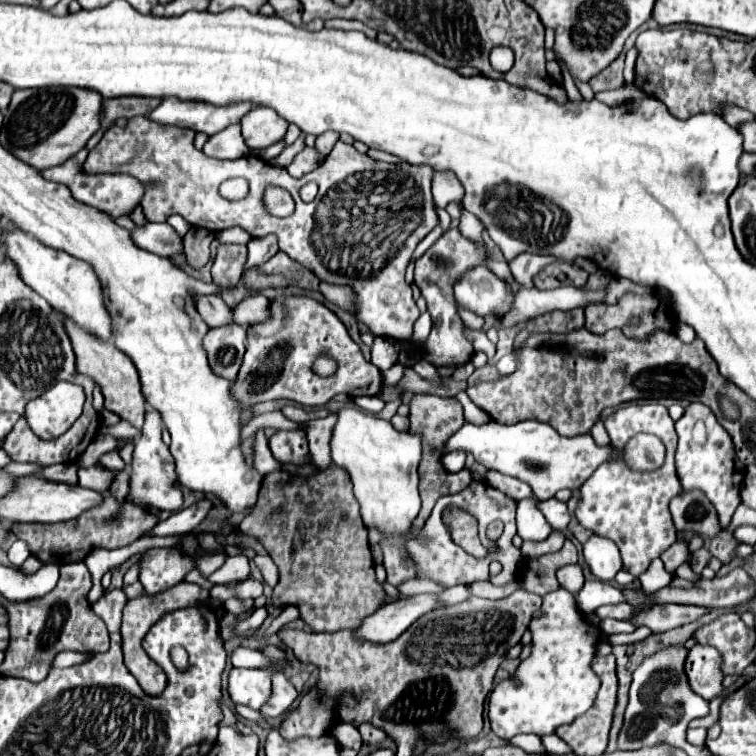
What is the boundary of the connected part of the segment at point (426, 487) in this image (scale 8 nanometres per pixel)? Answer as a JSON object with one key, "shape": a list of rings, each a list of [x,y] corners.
{"shape":[[[425,455],[419,467],[419,493],[423,507],[419,517],[415,519],[413,529],[419,531],[425,525],[425,519],[431,515],[431,509],[441,495],[457,493],[461,491],[461,487],[467,487],[469,483],[471,483],[471,473],[467,469],[459,473],[449,473],[441,467],[441,459],[429,459],[429,455]]]}

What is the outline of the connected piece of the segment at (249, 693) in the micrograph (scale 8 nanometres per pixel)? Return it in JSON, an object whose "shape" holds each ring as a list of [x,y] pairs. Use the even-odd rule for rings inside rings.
{"shape":[[[231,669],[229,695],[233,703],[261,709],[271,697],[271,677],[263,669]]]}

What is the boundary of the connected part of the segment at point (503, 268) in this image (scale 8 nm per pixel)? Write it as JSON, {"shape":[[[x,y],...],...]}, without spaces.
{"shape":[[[487,257],[487,261],[485,261],[485,267],[487,269],[491,269],[499,279],[507,279],[507,281],[511,281],[511,285],[513,285],[513,289],[515,291],[519,291],[519,287],[517,287],[517,283],[515,283],[515,279],[513,279],[513,275],[509,273],[509,265],[503,261],[503,263],[499,263],[499,261],[495,261],[495,259],[491,259],[491,257]]]}

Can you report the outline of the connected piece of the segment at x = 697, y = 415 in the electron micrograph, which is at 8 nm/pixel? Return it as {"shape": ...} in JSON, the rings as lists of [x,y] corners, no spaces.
{"shape":[[[691,403],[685,409],[685,415],[675,423],[679,445],[675,453],[675,467],[681,481],[683,491],[703,491],[709,501],[717,507],[717,513],[721,515],[721,527],[725,529],[731,521],[731,515],[735,513],[737,505],[741,503],[739,487],[743,481],[745,465],[737,461],[733,441],[729,433],[719,425],[713,411],[703,403]]]}

